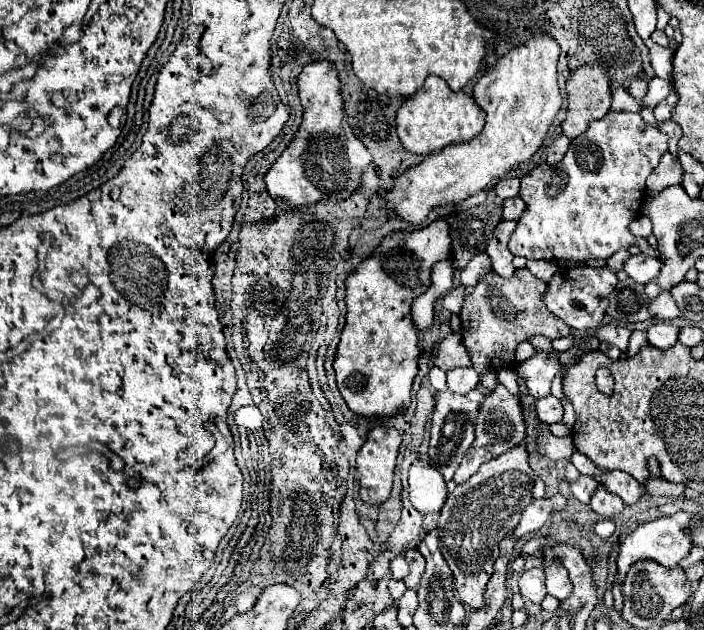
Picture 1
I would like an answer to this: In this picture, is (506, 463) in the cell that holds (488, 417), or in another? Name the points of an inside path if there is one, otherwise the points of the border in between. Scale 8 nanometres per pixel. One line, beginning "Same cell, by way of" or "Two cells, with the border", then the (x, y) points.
Two cells, with the border (457, 484), (462, 484), (469, 480), (485, 462), (498, 458), (507, 450), (511, 450), (511, 448), (525, 442)

